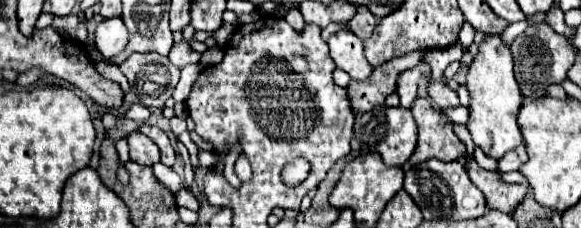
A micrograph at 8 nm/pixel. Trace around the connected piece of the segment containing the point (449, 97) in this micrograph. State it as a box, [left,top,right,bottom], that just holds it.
[428,79,458,111]

